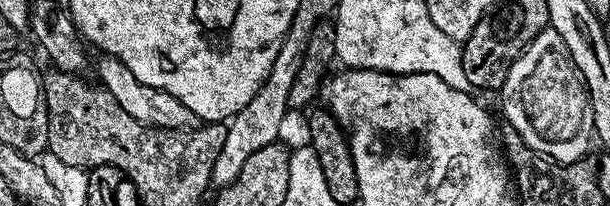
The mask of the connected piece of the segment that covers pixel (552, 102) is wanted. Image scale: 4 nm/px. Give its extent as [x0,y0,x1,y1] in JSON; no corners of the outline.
[500,29,594,159]

